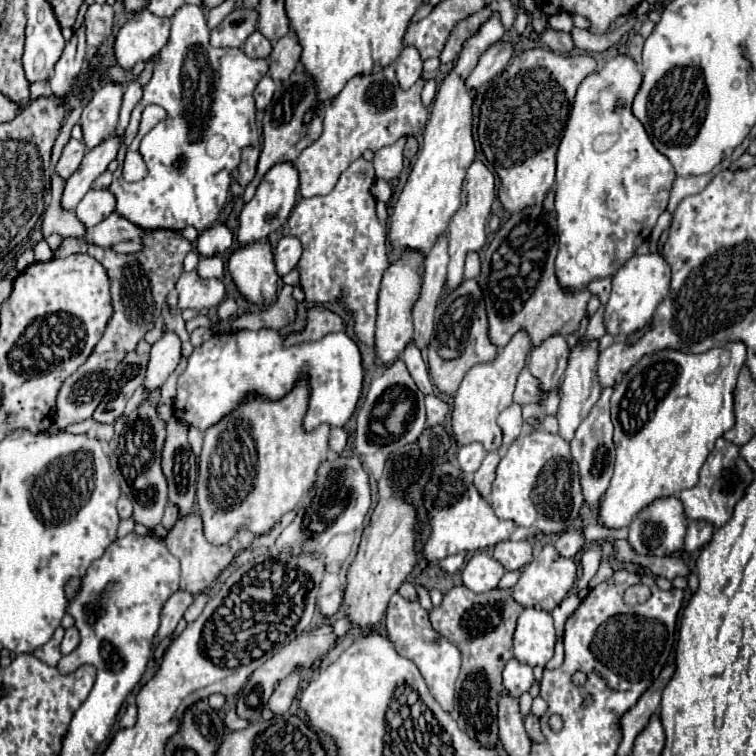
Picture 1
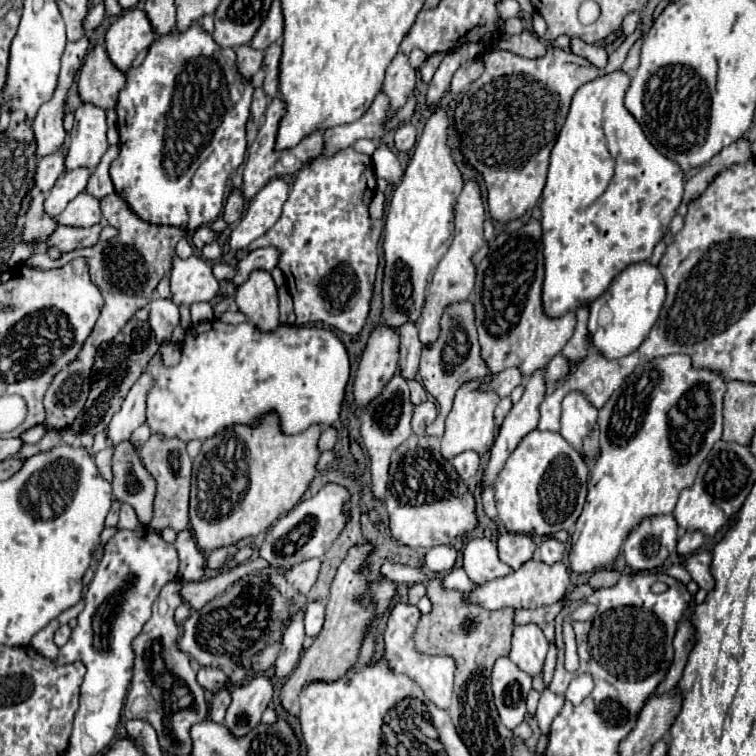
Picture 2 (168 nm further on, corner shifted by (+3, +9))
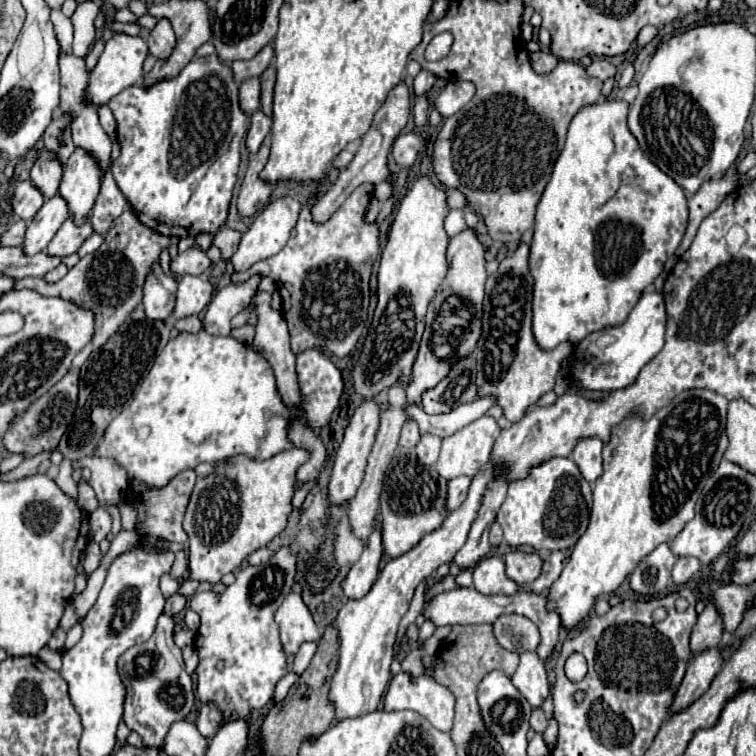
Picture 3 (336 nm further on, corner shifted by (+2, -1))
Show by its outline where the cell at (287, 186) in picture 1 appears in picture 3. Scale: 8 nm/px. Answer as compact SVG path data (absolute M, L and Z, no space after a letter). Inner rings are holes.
M284 196L284 198L272 200L260 214L256 214L256 218L250 224L248 232L242 234L242 242L240 242L238 250L230 258L234 270L246 270L252 264L256 264L256 262L260 262L264 258L270 258L278 250L282 250L282 246L288 242L290 230L294 228L296 220L298 220L298 212L300 212L300 202L294 200L294 198L290 198L290 196Z

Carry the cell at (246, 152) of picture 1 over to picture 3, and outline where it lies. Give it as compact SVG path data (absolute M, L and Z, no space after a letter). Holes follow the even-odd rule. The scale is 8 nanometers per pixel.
M220 228L214 236L214 244L220 248L222 252L222 258L230 260L230 256L236 252L236 246L240 244L240 232L238 230L230 230L230 228Z

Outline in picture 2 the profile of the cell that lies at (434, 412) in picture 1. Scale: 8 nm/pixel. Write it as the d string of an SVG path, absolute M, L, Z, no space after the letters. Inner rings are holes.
M427 400L423 404L419 404L419 408L415 408L413 412L413 420L411 420L411 428L417 436L425 436L425 428L437 418L437 406L433 400Z

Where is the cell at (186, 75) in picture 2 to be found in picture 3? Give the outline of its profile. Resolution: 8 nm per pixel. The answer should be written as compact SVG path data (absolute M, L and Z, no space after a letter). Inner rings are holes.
M216 54L212 56L206 56L206 58L194 58L190 60L182 72L174 78L164 78L152 86L130 86L128 90L120 92L116 98L112 98L112 102L108 102L114 118L116 118L116 124L118 124L118 144L122 148L120 156L114 160L112 164L112 174L114 174L114 180L120 188L120 192L124 194L124 198L128 198L134 214L138 216L138 220L148 226L150 230L156 230L164 236L180 236L180 238L186 238L186 236L198 236L202 232L206 234L216 234L220 230L220 226L226 222L226 216L228 216L228 206L230 206L230 198L232 198L232 192L234 192L234 186L236 186L236 178L238 178L238 166L240 166L240 144L246 136L246 126L248 126L248 114L244 114L244 110L240 110L240 104L238 104L238 84L236 80L232 78L232 68L226 66L224 62L220 62L220 58Z

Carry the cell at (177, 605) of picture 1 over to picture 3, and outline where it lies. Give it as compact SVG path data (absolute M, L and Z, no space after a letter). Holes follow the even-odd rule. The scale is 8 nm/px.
M162 614L158 618L158 626L150 640L132 646L118 660L120 678L128 690L124 702L124 722L130 730L138 732L144 740L144 746L162 748L164 738L172 726L172 722L184 720L196 702L196 694L192 688L192 678L186 674L184 660L180 648L174 644L174 618ZM166 664L178 664L178 674L166 676Z

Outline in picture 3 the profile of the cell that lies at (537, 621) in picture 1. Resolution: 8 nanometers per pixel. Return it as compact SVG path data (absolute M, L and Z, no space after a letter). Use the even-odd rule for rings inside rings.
M536 652L520 654L520 664L512 676L512 684L534 708L544 702L550 692L550 684L546 680L546 664L536 658Z

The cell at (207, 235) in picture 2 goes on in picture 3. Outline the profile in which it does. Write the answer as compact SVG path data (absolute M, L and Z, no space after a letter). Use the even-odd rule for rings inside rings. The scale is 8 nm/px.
M200 246L188 248L186 252L178 254L178 258L170 264L172 272L178 272L178 274L204 274L208 266L210 266L210 260L206 252L200 250Z

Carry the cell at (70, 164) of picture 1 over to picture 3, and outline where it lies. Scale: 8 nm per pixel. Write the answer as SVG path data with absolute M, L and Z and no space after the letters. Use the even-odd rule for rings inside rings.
M24 180L16 184L14 198L12 198L12 210L18 218L32 220L36 212L42 208L42 204L44 204L44 194L40 194L40 190L32 186L32 180Z

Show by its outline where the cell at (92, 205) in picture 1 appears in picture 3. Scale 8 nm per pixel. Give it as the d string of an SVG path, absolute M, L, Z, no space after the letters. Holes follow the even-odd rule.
M68 218L60 230L56 232L56 236L50 240L50 244L46 246L46 252L52 256L68 256L78 252L78 248L82 246L82 242L92 236L92 222L84 222L84 226L76 226L72 222L72 218Z

